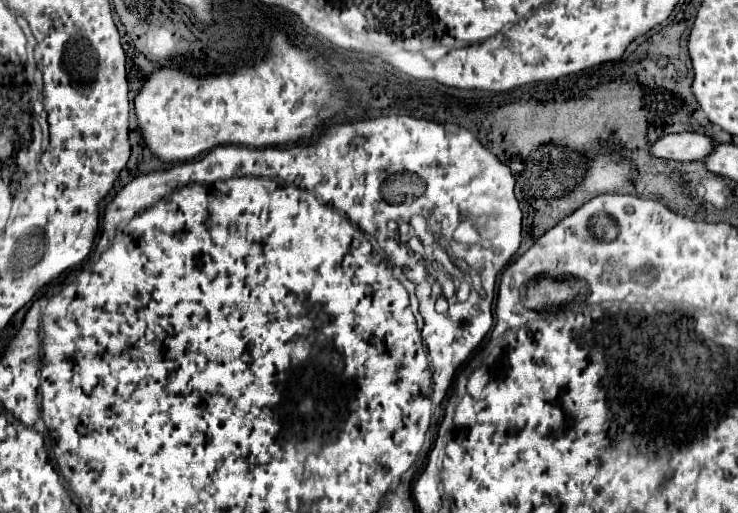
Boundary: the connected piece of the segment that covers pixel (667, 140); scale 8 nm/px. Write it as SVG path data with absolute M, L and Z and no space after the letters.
M678 133L664 135L658 141L650 143L648 153L672 161L700 161L712 151L712 145L714 143L702 133Z

